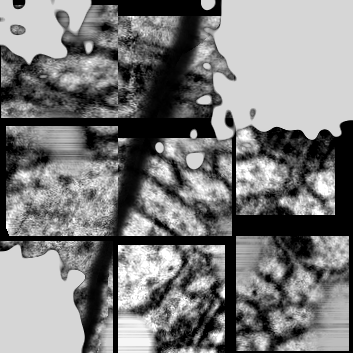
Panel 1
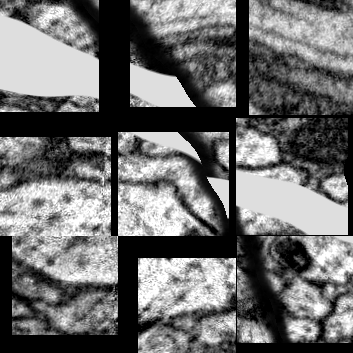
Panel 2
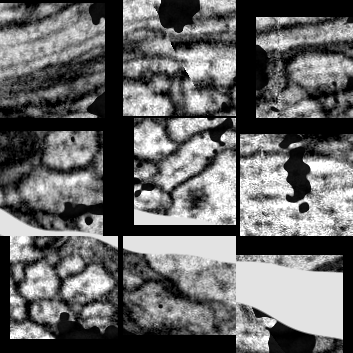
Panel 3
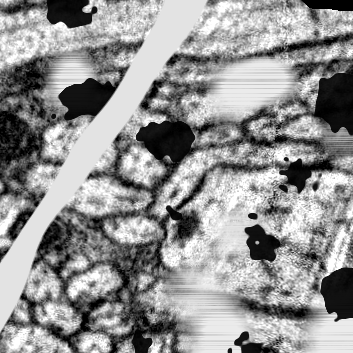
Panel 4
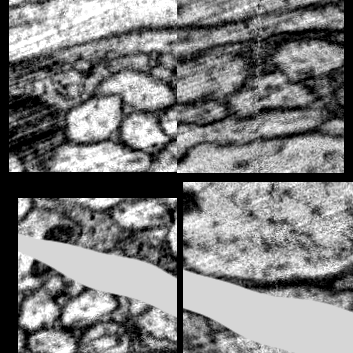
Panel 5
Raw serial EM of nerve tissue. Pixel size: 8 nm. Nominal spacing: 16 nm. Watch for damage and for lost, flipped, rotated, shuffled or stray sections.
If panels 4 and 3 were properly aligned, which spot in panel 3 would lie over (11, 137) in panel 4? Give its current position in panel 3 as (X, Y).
(16, 140)

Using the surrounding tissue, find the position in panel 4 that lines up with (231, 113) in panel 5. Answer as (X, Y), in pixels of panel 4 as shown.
(249, 136)

